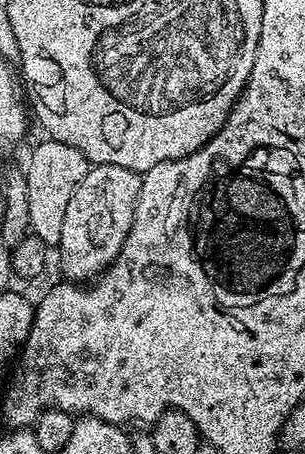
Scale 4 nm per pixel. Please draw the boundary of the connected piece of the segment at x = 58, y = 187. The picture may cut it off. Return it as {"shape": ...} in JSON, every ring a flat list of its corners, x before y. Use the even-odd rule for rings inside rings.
{"shape":[[45,138,42,144,33,148,29,156,29,165,23,171,27,178,27,203,31,213,30,233,39,237,46,246,56,246,63,234,63,217,67,214,67,206,71,203,71,194,75,194,75,186,83,182,91,165,75,146,67,146,52,138]]}

